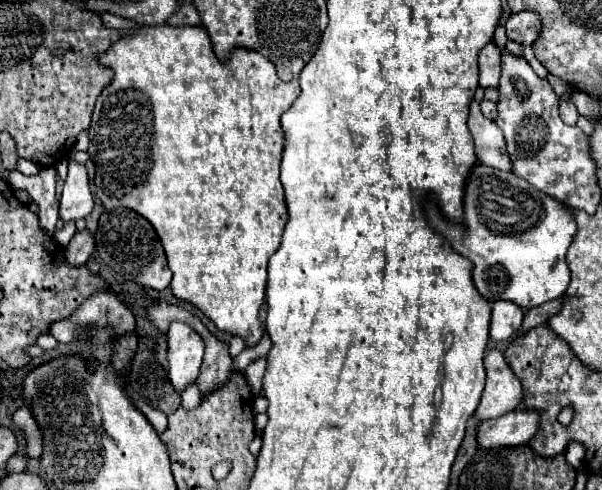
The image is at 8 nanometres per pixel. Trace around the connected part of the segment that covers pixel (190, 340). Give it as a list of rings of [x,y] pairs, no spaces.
[[[174,322],[168,330],[168,376],[178,392],[196,382],[204,356],[204,342],[184,322]]]

